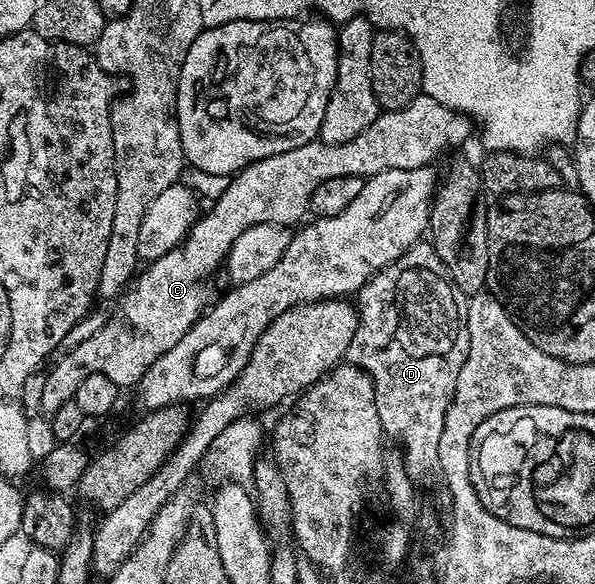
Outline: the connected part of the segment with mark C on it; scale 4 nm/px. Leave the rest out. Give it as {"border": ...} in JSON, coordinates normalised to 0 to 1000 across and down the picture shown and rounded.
{"border":[[[706,159],[687,180],[666,190],[639,193],[634,207],[627,207],[627,214],[620,214],[620,221],[613,221],[613,228],[600,228],[600,235],[593,235],[593,241],[580,241],[566,248],[534,241],[514,245],[499,255],[486,255],[471,265],[445,269],[439,276],[410,286],[383,312],[390,313],[370,330],[368,342],[355,354],[355,363],[350,368],[348,363],[336,366],[334,377],[323,385],[321,396],[301,421],[292,423],[284,433],[277,433],[277,440],[252,445],[225,473],[224,483],[212,493],[205,510],[198,514],[198,519],[202,517],[200,527],[182,538],[175,560],[156,572],[153,582],[129,591],[128,596],[108,599],[84,623],[84,627],[87,625],[86,637],[79,635],[74,640],[74,680],[79,682],[79,704],[87,704],[92,709],[103,693],[124,683],[126,664],[136,659],[143,639],[166,637],[200,666],[217,661],[218,656],[220,661],[232,658],[234,647],[247,637],[250,625],[257,625],[257,618],[264,618],[264,611],[271,611],[271,604],[291,598],[291,591],[297,591],[297,584],[304,584],[304,577],[311,577],[311,570],[318,570],[321,558],[341,538],[350,524],[348,491],[341,483],[346,481],[348,471],[358,469],[365,461],[370,462],[371,454],[382,445],[387,423],[398,406],[420,387],[464,378],[474,378],[482,385],[501,384],[511,373],[508,368],[518,366],[526,324],[533,324],[533,317],[539,317],[560,303],[600,303],[602,300],[622,303],[637,293],[701,289],[729,281],[729,272],[743,259],[751,259],[756,252],[775,250],[790,235],[792,217],[795,224],[795,211],[787,199],[741,180],[741,173],[728,173],[728,166]]]}

